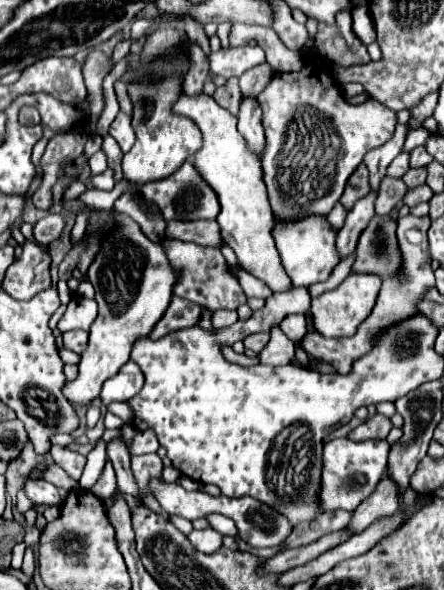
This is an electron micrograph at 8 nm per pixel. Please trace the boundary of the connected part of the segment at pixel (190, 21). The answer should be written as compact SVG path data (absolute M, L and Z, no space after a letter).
M185 16L185 31L191 41L194 41L205 53L211 53L209 38L206 36L203 25L190 16Z

